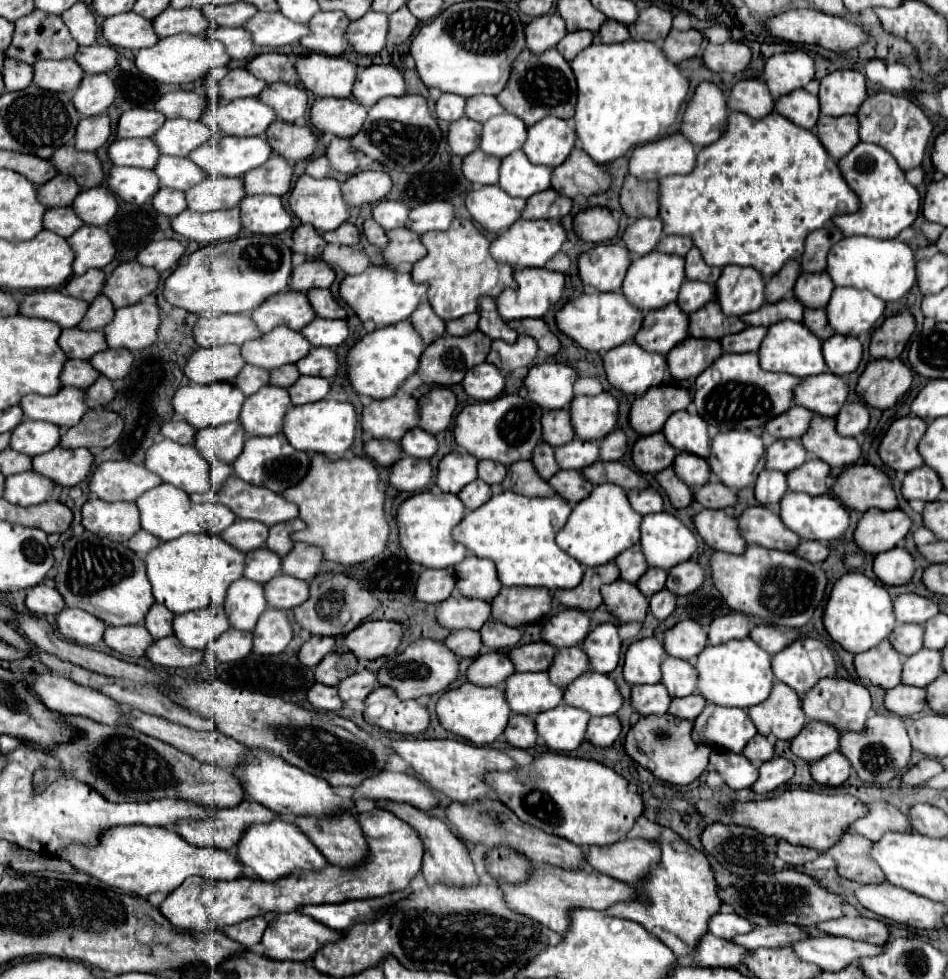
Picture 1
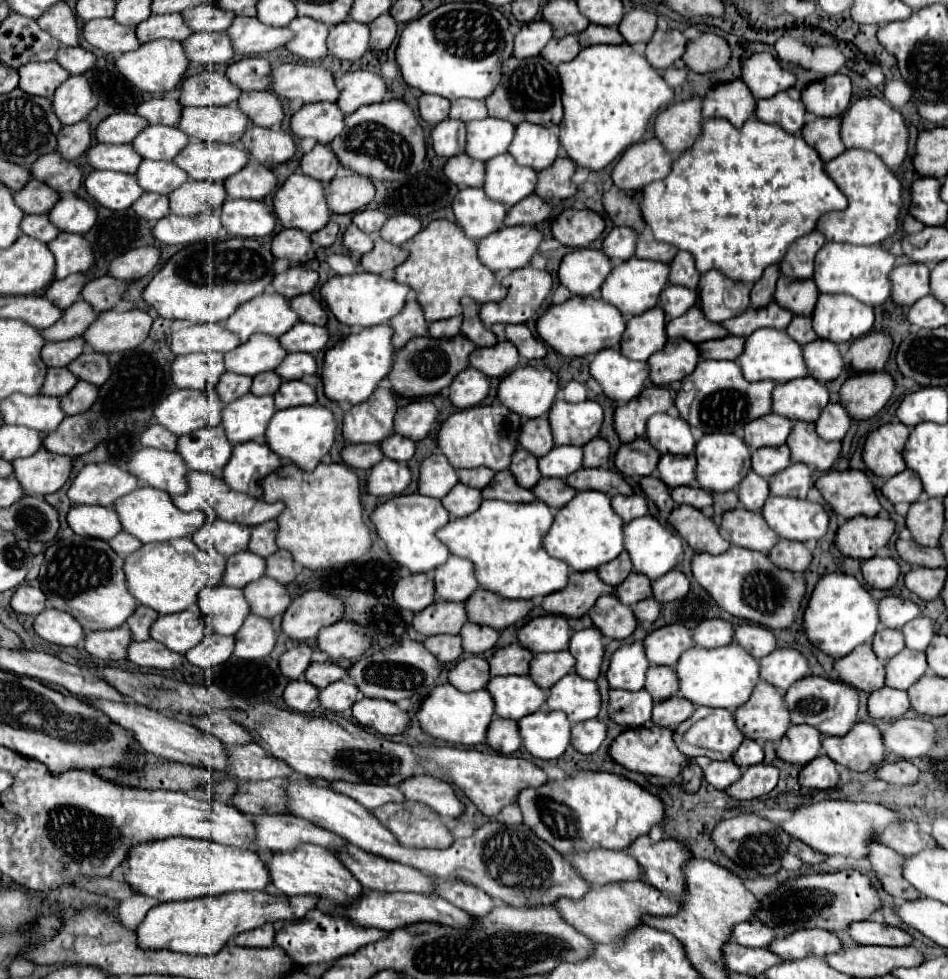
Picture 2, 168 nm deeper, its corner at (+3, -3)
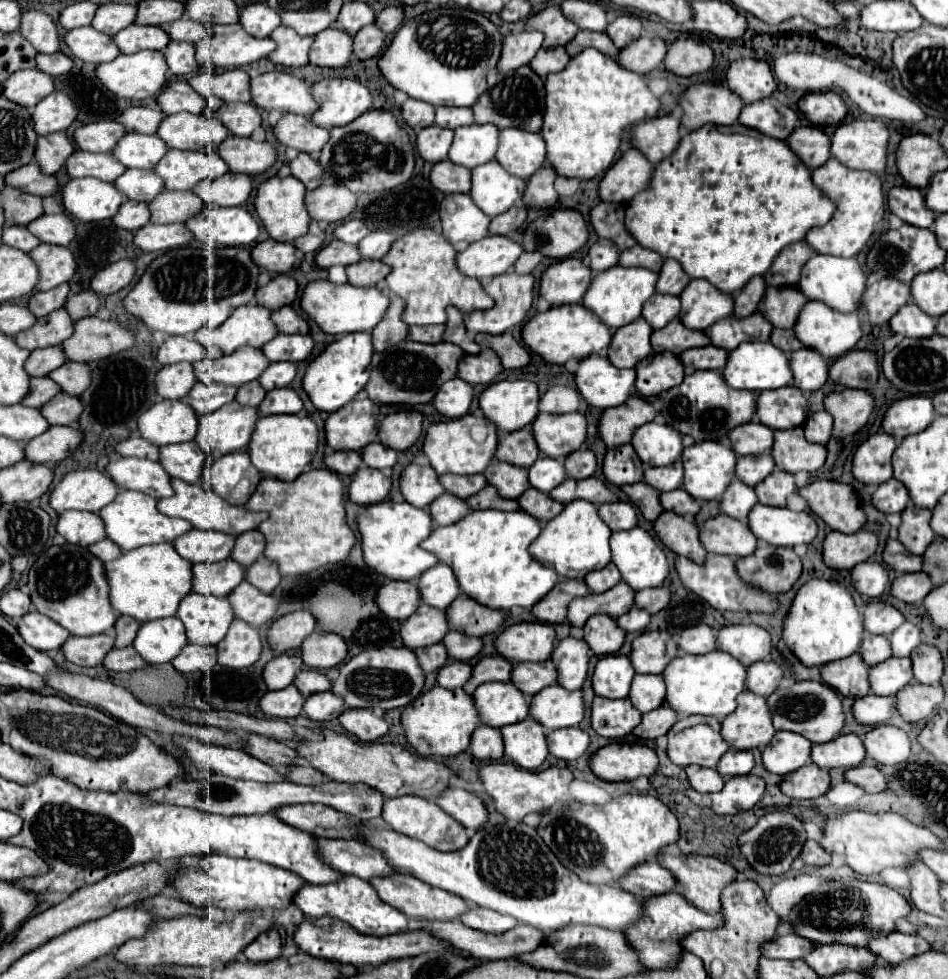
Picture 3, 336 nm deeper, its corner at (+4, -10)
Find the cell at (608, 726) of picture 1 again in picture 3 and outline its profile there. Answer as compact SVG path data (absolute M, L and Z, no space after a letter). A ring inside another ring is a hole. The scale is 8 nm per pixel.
M566 727L548 733L548 749L554 757L572 761L582 757L590 747L590 735L580 727Z

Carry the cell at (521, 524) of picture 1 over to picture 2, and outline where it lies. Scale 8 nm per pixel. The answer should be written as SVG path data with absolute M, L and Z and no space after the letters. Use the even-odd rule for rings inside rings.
M483 500L477 512L449 520L437 538L453 556L473 562L477 582L503 598L531 600L557 592L569 580L569 566L551 558L543 548L543 536L553 524L553 510L545 502L509 504L503 500Z

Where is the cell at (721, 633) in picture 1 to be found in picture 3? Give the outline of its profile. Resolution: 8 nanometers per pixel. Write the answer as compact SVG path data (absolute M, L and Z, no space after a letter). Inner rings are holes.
M696 625L690 629L684 629L678 641L680 653L710 653L716 649L716 631L708 625Z

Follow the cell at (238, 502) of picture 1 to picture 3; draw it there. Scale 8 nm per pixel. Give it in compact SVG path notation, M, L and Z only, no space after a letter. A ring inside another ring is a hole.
M172 479L172 487L174 487L174 497L168 499L160 499L158 501L158 511L168 515L168 517L180 517L190 521L196 529L206 529L206 531L222 531L228 535L242 535L244 531L252 531L256 529L266 517L268 513L254 513L248 511L246 507L238 507L238 505L230 505L228 501L224 501L222 497L218 497L214 491L206 491L200 483L184 483L180 479Z

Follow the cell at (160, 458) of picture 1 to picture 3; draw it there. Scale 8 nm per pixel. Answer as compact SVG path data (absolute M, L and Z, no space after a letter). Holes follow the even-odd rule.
M118 459L110 461L106 467L108 475L116 481L120 489L134 489L152 495L154 499L172 497L174 489L170 477L164 473L164 467L148 459Z

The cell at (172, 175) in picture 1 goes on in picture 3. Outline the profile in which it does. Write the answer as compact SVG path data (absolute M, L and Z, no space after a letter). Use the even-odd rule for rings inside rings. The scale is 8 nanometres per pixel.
M128 169L114 181L114 185L128 199L144 203L150 203L156 195L164 191L164 181L160 181L160 177L156 177L154 171L144 171L144 169Z

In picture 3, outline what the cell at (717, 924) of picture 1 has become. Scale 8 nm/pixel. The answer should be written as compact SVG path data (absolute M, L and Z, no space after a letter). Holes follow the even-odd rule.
M794 933L784 937L774 937L772 941L760 945L762 955L770 959L802 959L810 949L812 943L808 943L804 937Z

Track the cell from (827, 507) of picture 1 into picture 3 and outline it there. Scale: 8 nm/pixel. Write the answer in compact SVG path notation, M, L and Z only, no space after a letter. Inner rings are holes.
M760 503L748 515L748 525L758 539L776 547L812 543L818 533L818 525L810 513L796 513L788 507L768 507Z

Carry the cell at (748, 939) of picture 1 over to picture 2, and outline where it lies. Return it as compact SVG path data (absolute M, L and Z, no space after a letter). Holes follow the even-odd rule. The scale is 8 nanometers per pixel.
M799 930L769 946L783 960L801 960L807 956L827 956L843 948L843 942L827 930Z

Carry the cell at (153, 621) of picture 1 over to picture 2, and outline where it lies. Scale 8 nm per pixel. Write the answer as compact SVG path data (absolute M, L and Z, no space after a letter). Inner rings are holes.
M137 606L135 612L127 618L127 626L131 630L133 640L145 640L149 638L149 626L157 620L157 612L149 610L145 606Z

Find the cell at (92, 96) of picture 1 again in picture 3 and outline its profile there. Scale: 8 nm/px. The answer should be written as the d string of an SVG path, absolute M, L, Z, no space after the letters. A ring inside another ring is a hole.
M64 91L50 93L32 109L34 129L38 135L50 135L56 131L66 131L78 117L78 107Z

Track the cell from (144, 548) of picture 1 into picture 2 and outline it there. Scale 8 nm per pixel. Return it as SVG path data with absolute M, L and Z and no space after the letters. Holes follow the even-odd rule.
M119 532L117 536L113 536L113 538L109 540L109 546L111 546L117 554L125 556L125 554L131 554L133 550L139 550L139 548L141 548L141 542L137 542L131 534Z

